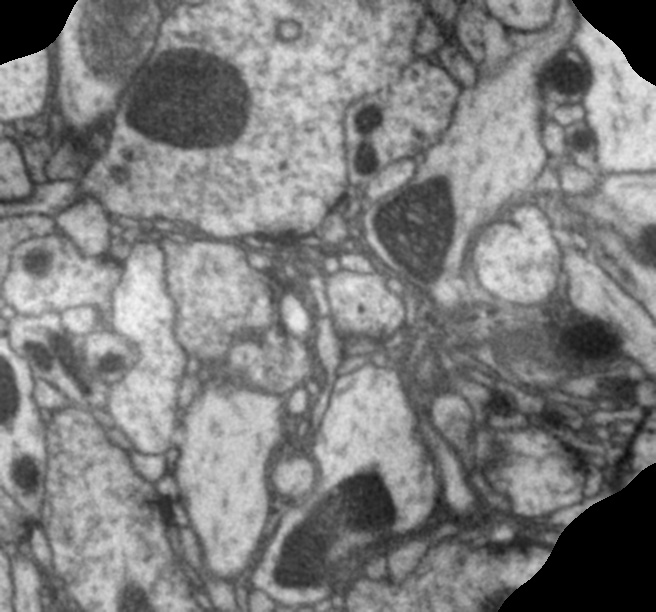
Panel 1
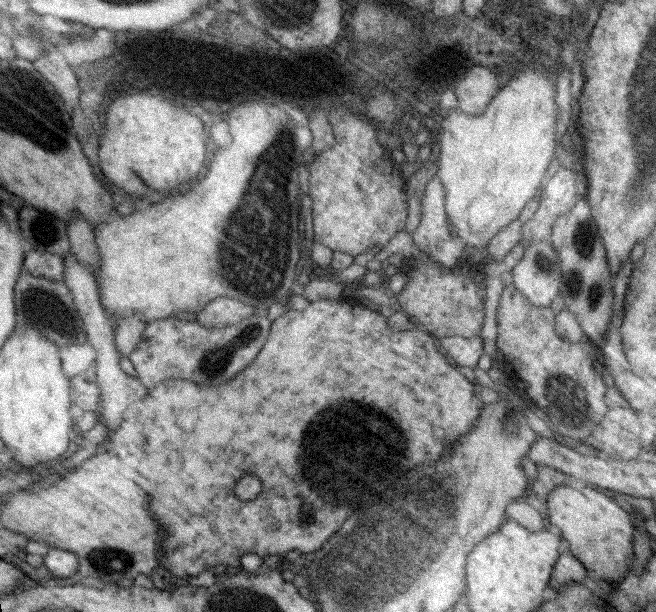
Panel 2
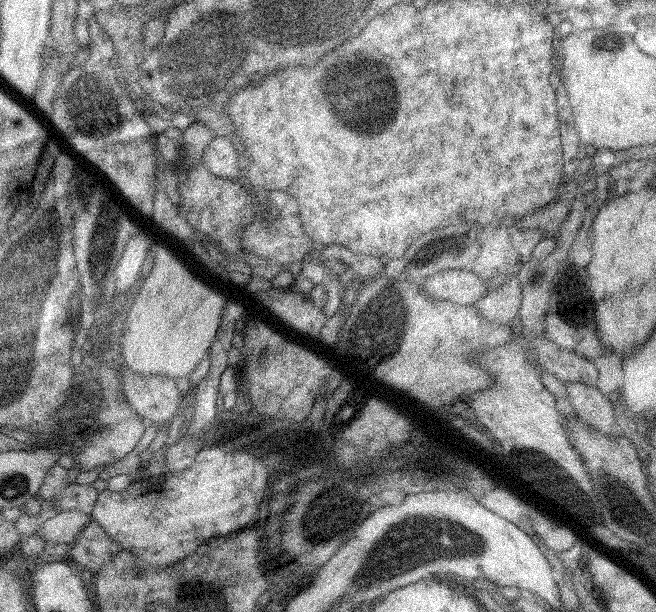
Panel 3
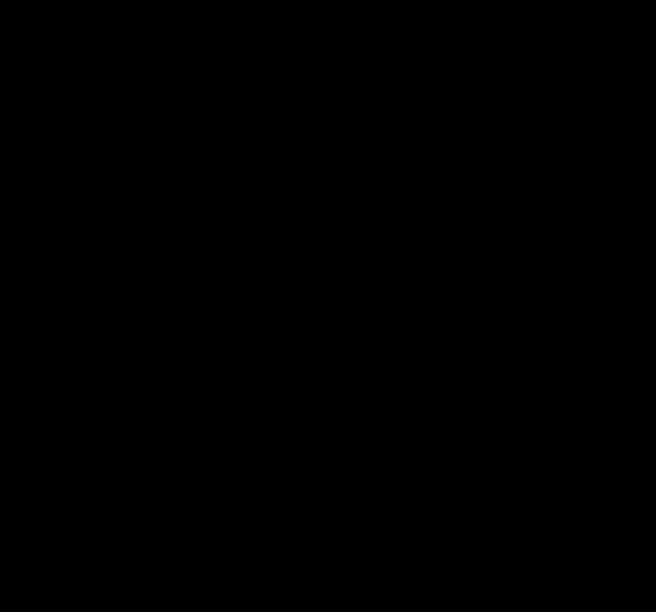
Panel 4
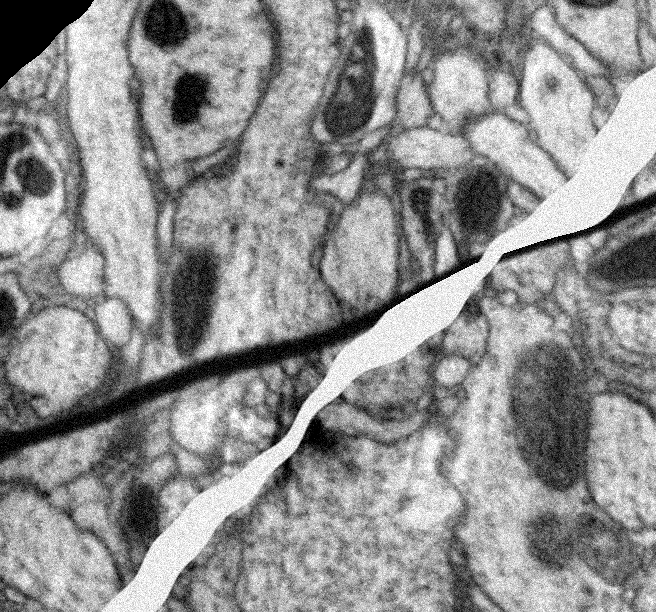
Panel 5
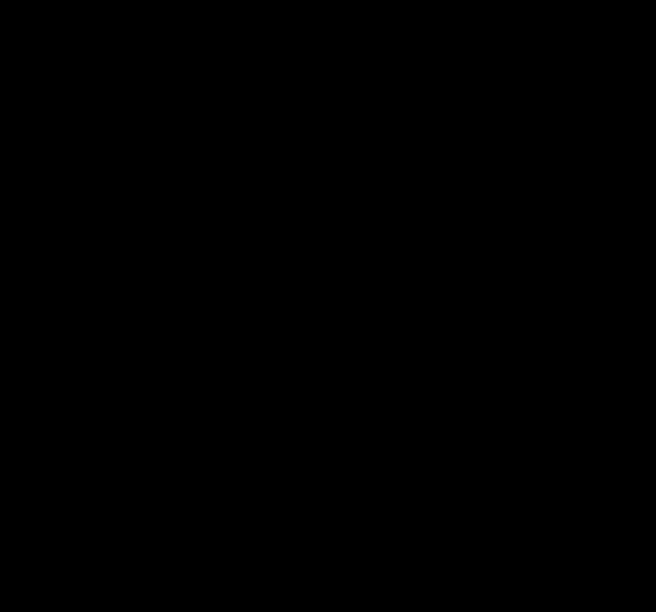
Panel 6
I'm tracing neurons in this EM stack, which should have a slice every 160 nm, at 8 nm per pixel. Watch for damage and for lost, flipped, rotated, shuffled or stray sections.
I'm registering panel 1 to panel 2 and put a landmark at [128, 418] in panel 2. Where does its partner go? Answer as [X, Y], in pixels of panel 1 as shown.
[424, 25]

